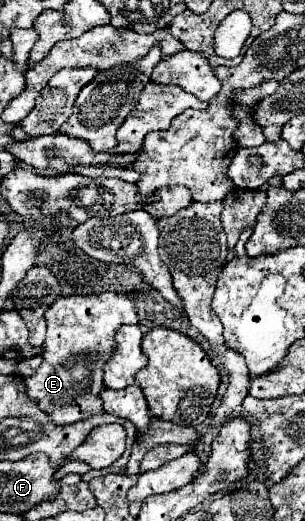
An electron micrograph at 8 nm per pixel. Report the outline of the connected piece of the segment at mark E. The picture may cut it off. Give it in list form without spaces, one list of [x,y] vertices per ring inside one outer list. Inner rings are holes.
[[[114,292],[94,296],[66,296],[58,298],[44,314],[48,334],[44,342],[44,362],[38,370],[24,378],[26,394],[38,400],[38,408],[46,410],[56,426],[68,426],[102,414],[104,406],[98,394],[104,388],[102,366],[114,348],[114,330],[122,324],[136,324],[136,308],[132,300]]]

